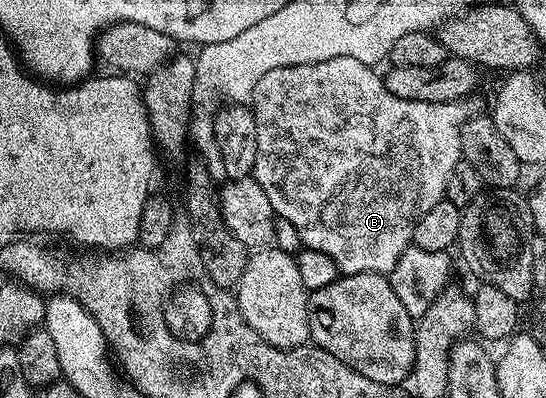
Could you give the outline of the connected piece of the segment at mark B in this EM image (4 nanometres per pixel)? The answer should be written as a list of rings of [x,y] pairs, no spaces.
[[[332,57],[328,61],[316,61],[304,65],[292,65],[272,69],[272,73],[264,73],[260,81],[256,81],[252,110],[256,121],[256,165],[253,179],[268,193],[268,201],[272,201],[272,209],[277,218],[292,221],[296,225],[296,233],[300,233],[302,247],[320,249],[320,253],[328,253],[332,261],[336,261],[339,272],[344,275],[356,273],[376,273],[386,275],[400,259],[406,247],[411,246],[414,237],[414,226],[432,205],[444,198],[448,185],[448,173],[463,162],[460,149],[460,133],[462,126],[475,114],[473,102],[429,103],[428,101],[404,101],[393,96],[385,87],[383,76],[374,67],[356,61],[356,57]]]

